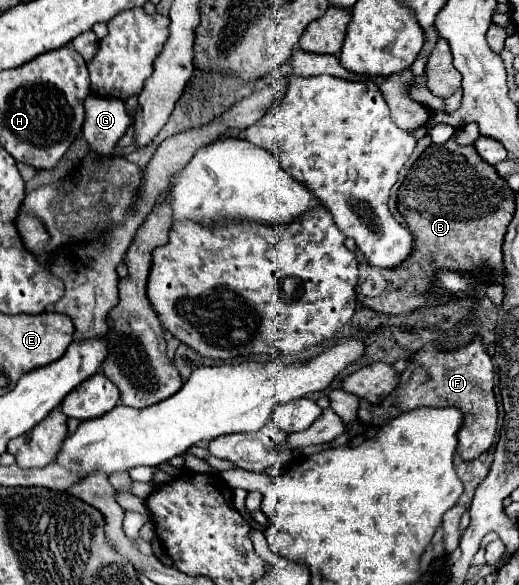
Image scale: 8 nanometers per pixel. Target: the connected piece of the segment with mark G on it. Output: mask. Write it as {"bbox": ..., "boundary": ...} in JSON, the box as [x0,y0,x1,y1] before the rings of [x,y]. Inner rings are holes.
{"bbox":[83,94,133,156],"boundary":[[[89,94],[85,100],[83,138],[99,154],[109,156],[121,136],[129,130],[133,118],[119,98],[101,98]]]}

